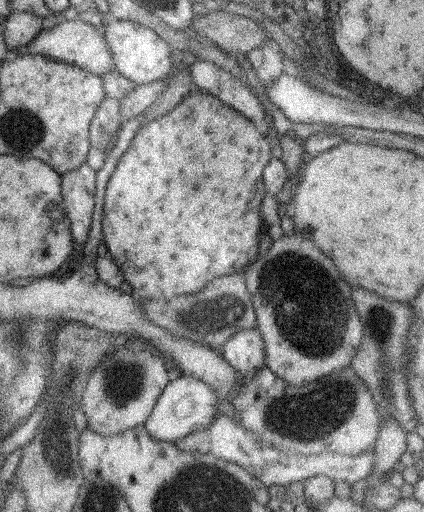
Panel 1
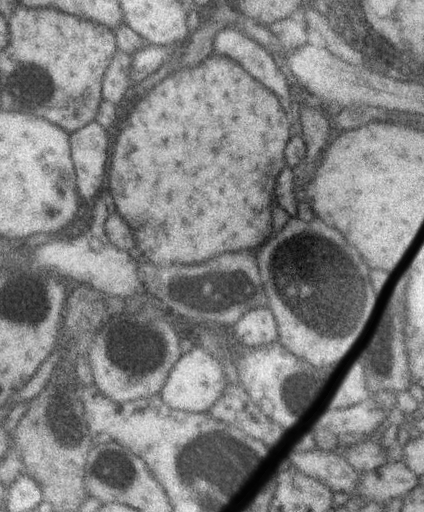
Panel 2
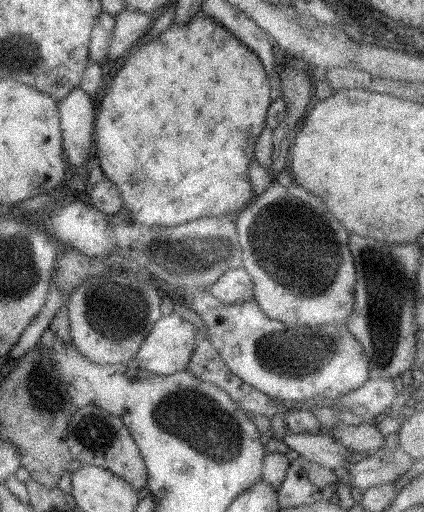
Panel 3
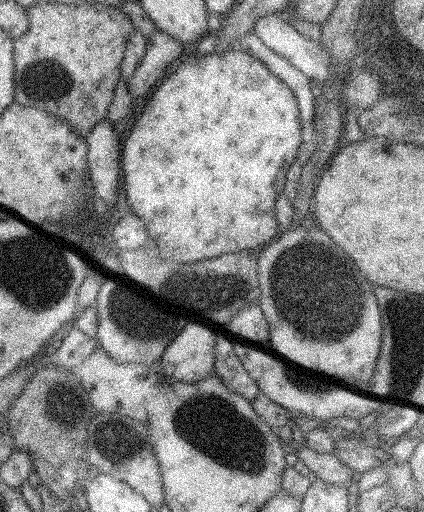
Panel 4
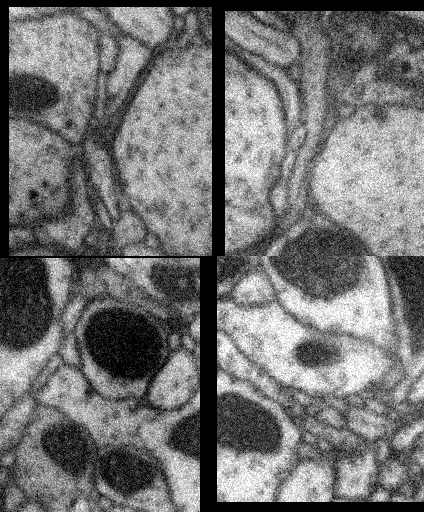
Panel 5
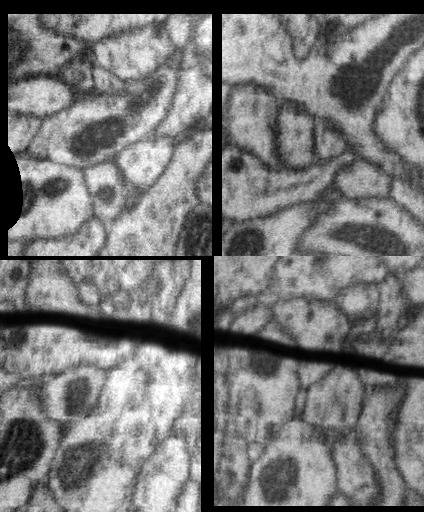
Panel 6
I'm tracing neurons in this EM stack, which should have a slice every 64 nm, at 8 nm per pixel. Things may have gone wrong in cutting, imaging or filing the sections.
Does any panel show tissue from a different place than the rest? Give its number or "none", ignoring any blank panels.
6

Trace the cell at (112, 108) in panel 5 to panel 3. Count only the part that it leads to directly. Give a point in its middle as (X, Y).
(131, 25)

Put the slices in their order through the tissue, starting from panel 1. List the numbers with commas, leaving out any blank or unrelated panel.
1, 2, 3, 4, 5

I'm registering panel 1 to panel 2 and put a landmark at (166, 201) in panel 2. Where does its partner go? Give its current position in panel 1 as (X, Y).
(154, 239)

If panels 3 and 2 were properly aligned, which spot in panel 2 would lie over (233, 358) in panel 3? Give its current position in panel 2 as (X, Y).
(261, 399)

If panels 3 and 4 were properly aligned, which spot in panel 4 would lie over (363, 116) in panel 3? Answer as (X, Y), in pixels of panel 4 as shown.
(385, 165)

